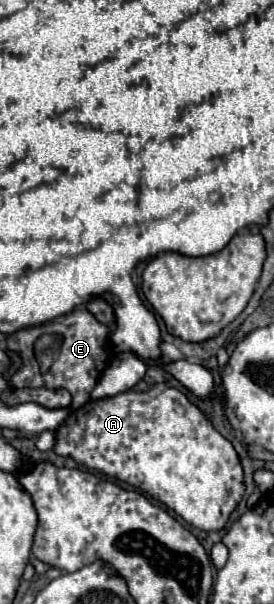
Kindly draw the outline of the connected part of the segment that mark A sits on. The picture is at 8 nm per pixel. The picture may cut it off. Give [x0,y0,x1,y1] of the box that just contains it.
[53,384,245,530]

